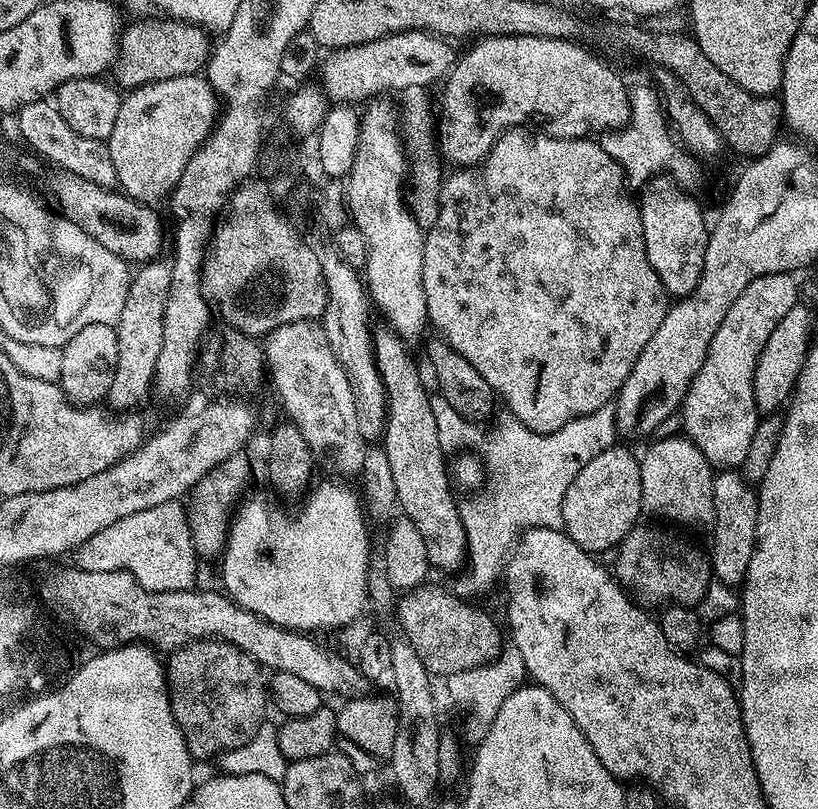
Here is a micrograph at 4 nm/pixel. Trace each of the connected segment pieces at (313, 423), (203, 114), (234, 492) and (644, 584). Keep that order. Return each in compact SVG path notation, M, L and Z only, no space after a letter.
M299 320L293 324L287 324L286 326L278 326L273 332L268 333L266 339L263 341L262 347L264 350L267 373L270 375L270 380L272 376L272 384L276 387L276 396L280 399L281 406L288 411L287 419L294 426L298 426L298 430L302 430L302 438L306 438L306 442L311 446L313 453L320 454L320 452L325 452L326 455L332 456L332 464L334 467L341 468L344 472L360 474L363 470L363 462L365 461L365 453L368 444L366 443L363 434L358 430L358 414L356 413L356 407L354 406L352 387L346 378L346 374L342 370L342 366L338 362L338 358L334 354L334 350L330 346L330 342L326 338L326 330L324 327L314 320Z
M203 75L166 78L141 84L123 97L118 122L106 141L123 194L147 205L171 197L182 170L204 141L218 119L218 97Z
M237 454L226 458L226 462L222 462L214 470L210 470L200 479L196 487L190 493L190 501L192 500L192 508L188 512L188 524L192 528L192 541L196 547L197 553L201 557L213 556L219 557L223 553L224 545L228 543L228 530L230 521L234 515L234 509L241 503L242 497L249 491L248 483L252 480L252 468L248 465L248 460L244 454Z
M633 528L623 544L619 545L616 554L614 572L619 583L645 605L699 605L713 579L710 560L705 553L703 556L690 541L683 540L672 532L663 532L660 528Z

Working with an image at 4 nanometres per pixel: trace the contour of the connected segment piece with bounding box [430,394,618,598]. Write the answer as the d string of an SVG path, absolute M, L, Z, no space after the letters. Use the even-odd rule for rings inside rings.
M439 394L432 396L432 401L430 402L430 410L434 410L434 422L438 426L438 442L440 445L446 449L449 453L456 452L459 453L461 450L467 450L469 453L475 454L480 457L484 470L486 473L486 488L489 488L489 492L485 494L480 500L468 501L467 503L460 504L460 517L464 523L464 529L466 530L466 538L468 539L468 558L466 561L466 571L463 574L457 575L455 578L449 579L447 581L446 587L453 596L458 596L461 598L472 598L468 596L476 596L479 592L488 592L496 584L496 579L503 577L506 572L506 565L520 539L529 528L559 528L563 529L564 519L562 518L562 502L566 498L566 490L570 486L570 482L574 482L574 478L578 478L578 470L582 470L582 466L586 466L586 462L590 462L590 458L594 458L602 450L613 447L617 443L618 433L616 430L616 409L612 406L605 406L599 408L596 412L591 412L586 414L582 418L574 418L570 422L566 422L566 426L562 426L558 431L551 432L550 434L538 434L537 432L529 432L525 429L524 423L521 422L517 416L512 415L511 412L504 410L501 411L501 416L495 417L496 425L492 429L484 428L488 426L481 426L477 421L468 420L464 416L460 416L458 410L454 406L450 406L449 402L446 402L445 398Z

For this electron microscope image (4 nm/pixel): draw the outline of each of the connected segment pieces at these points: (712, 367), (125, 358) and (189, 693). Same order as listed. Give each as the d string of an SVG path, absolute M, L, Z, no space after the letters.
M787 272L766 274L762 278L754 278L754 282L750 282L750 286L746 286L746 290L742 290L742 294L738 294L738 298L734 302L734 306L730 306L726 318L722 318L722 322L718 326L718 334L714 334L714 338L710 342L704 365L698 370L698 374L692 379L691 386L684 393L683 435L694 441L698 450L702 450L704 457L717 469L739 469L746 458L746 450L750 450L754 430L761 418L761 413L756 411L754 402L754 370L758 358L762 354L762 346L766 346L766 338L770 338L774 326L778 326L778 322L782 322L786 310L790 310L798 303L796 284L792 279L793 277Z
M157 258L141 263L131 273L126 290L126 302L116 323L118 338L118 366L112 369L112 381L106 404L117 414L131 413L154 388L158 354L162 351L162 326L166 314L166 298L170 294L172 265L167 259Z
M205 638L177 648L166 660L166 679L168 681L168 696L172 700L172 713L180 723L184 737L188 743L188 753L193 761L218 758L226 751L235 747L245 746L258 733L261 723L266 720L264 703L270 700L266 691L266 676L261 665L256 663L238 646L229 644L227 640Z

